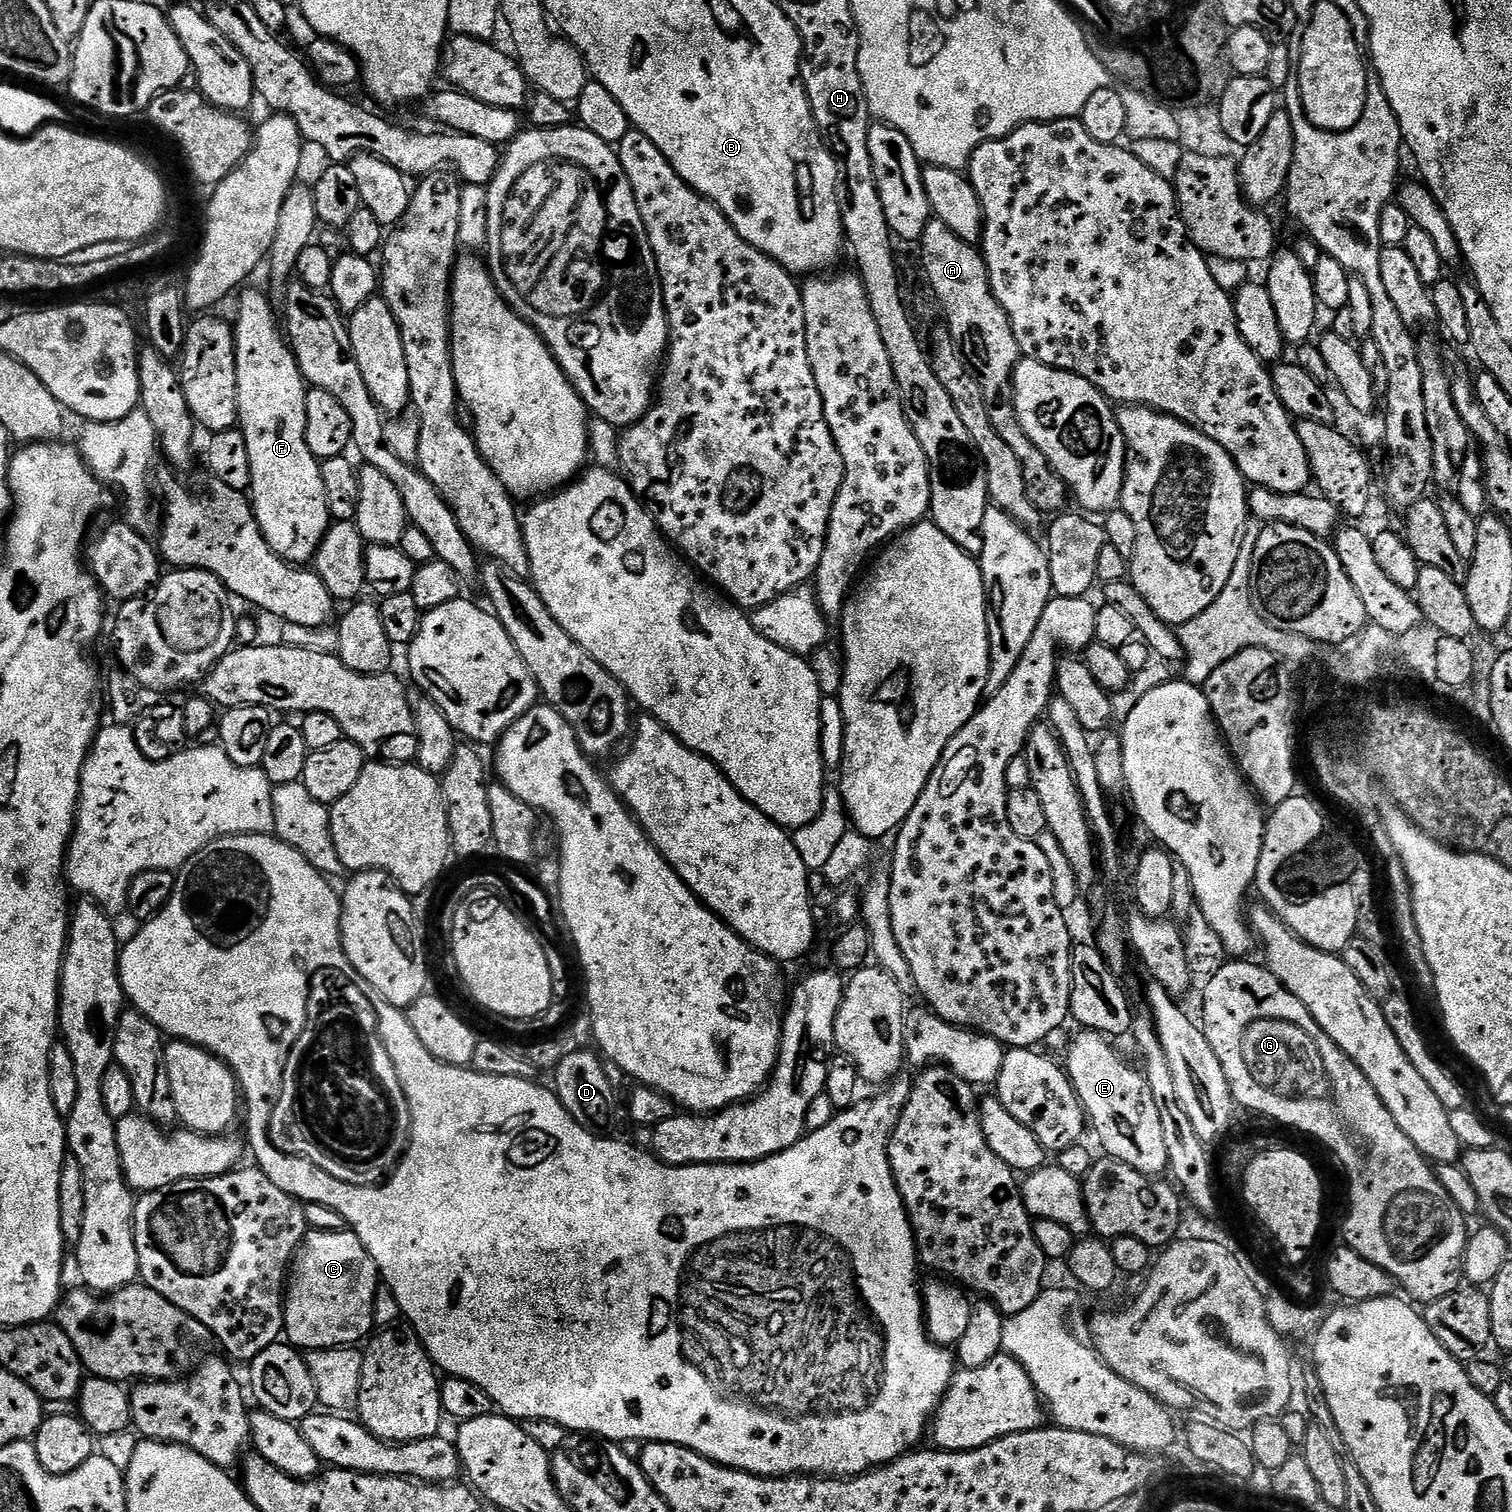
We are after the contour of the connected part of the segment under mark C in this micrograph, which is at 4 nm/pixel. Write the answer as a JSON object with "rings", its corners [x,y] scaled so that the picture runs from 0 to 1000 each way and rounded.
{"rings":[[[204,814],[198,825],[196,826],[196,830],[193,831],[189,847],[187,883],[190,888],[196,893],[237,890],[239,888],[237,886],[240,887],[247,878],[246,867],[249,851],[249,835],[245,832],[242,824],[239,824],[239,821],[233,814]]]}

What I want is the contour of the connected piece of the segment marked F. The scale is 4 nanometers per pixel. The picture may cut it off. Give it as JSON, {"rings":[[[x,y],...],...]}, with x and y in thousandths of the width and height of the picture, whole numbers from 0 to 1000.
{"rings":[[[163,190],[158,194],[155,219],[157,242],[157,282],[163,290],[163,296],[165,297],[165,333],[169,339],[172,353],[183,368],[192,373],[201,374],[208,368],[218,346],[212,305],[205,295],[202,295],[202,263],[204,257],[191,226],[187,222],[186,215],[185,217],[183,215],[179,201],[171,191]]]}

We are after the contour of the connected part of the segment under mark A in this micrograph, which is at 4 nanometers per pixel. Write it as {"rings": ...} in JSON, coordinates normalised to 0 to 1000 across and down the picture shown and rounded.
{"rings":[[[620,144],[614,146],[607,163],[614,188],[622,205],[627,208],[629,224],[637,230],[638,238],[648,250],[651,263],[656,266],[658,262],[666,263],[669,259],[669,249],[676,233],[671,224],[668,210],[656,194],[649,165],[646,161],[637,159],[634,155],[629,153],[628,149]]]}

